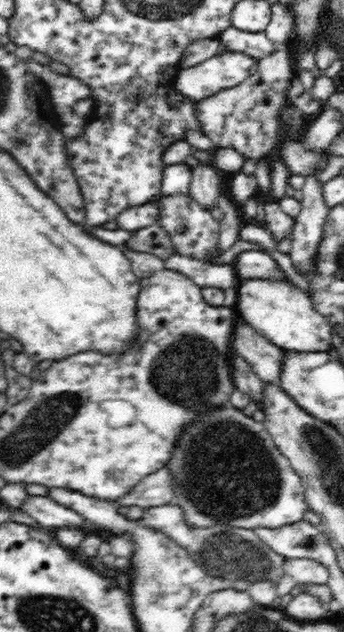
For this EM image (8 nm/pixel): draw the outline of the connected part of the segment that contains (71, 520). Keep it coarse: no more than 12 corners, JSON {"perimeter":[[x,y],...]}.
{"perimeter":[[28,496],[19,507],[43,527],[110,535],[50,496]]}

